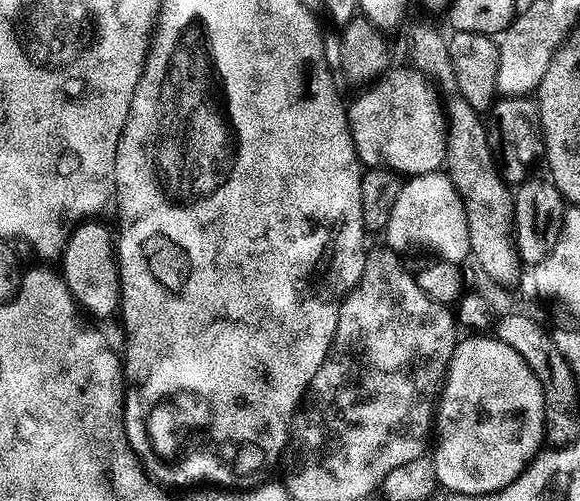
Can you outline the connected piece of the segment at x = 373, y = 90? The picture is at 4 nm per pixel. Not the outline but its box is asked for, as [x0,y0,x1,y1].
[347,68,448,177]

